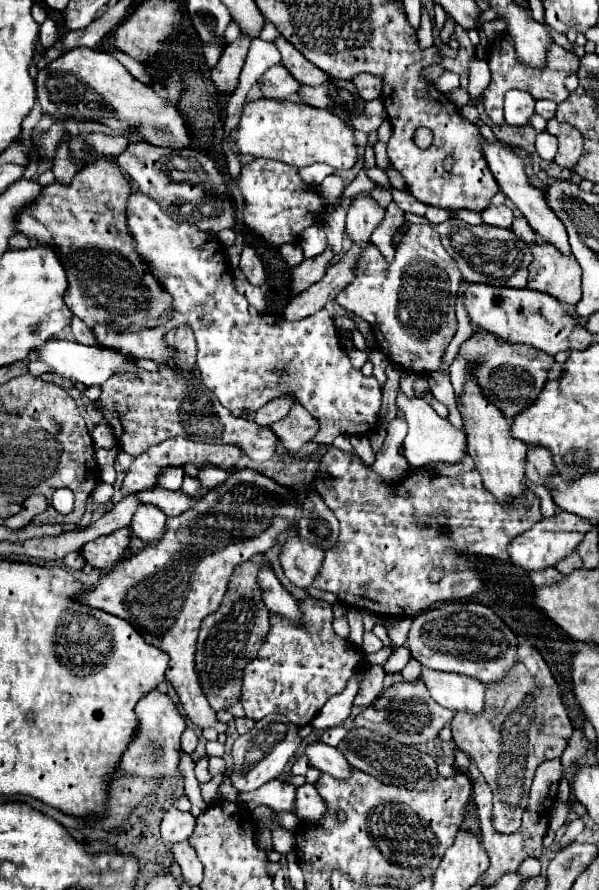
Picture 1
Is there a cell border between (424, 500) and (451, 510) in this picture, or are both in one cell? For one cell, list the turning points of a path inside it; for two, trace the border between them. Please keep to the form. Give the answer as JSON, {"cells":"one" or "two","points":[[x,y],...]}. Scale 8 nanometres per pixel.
{"cells":"one","points":[[426,506]]}

